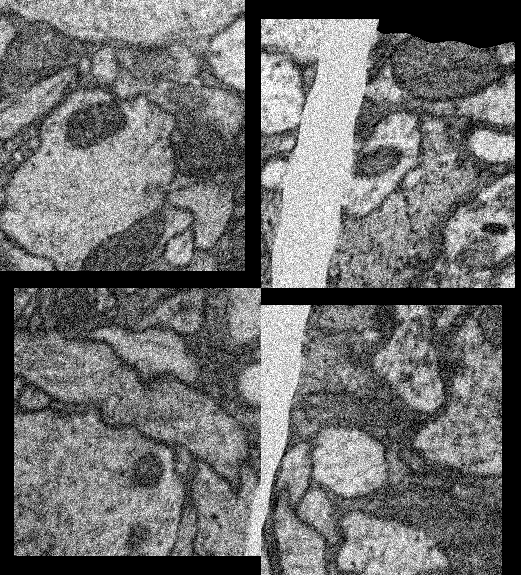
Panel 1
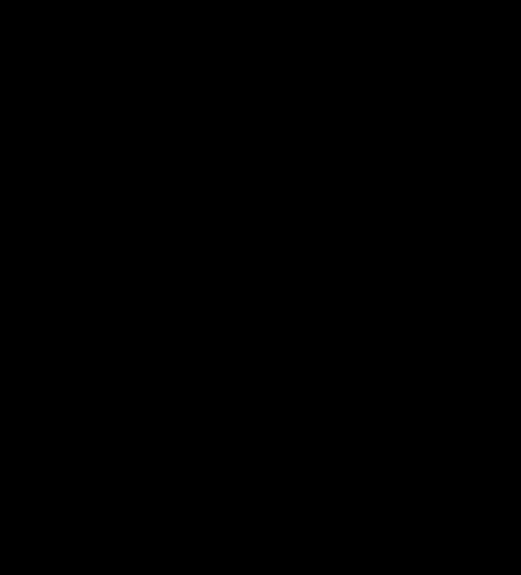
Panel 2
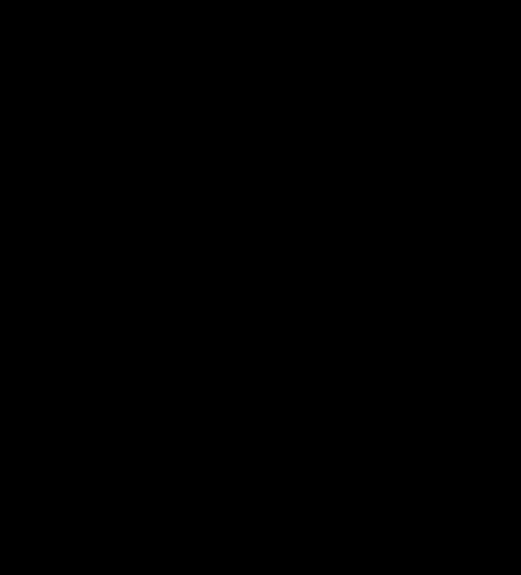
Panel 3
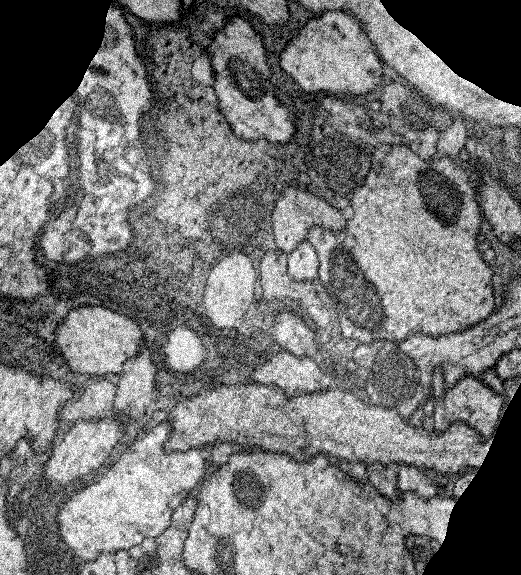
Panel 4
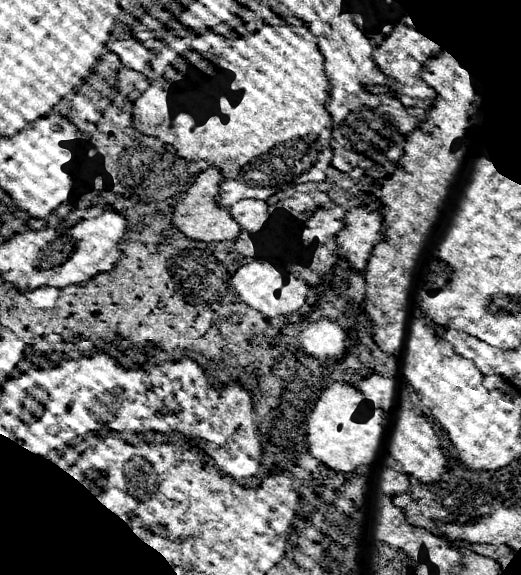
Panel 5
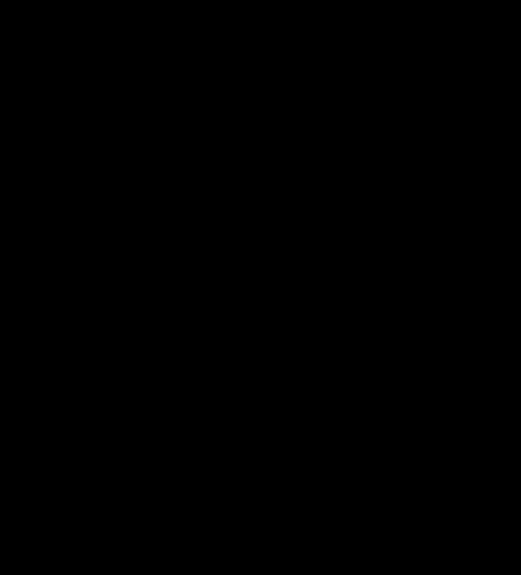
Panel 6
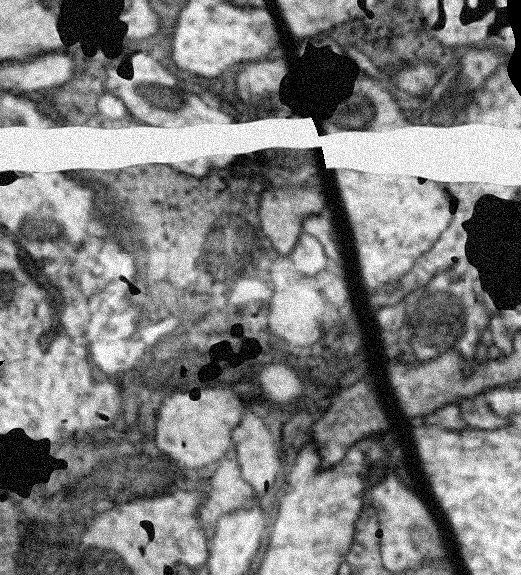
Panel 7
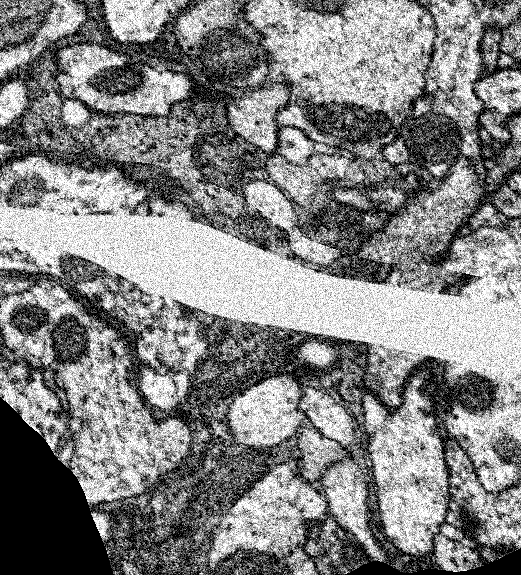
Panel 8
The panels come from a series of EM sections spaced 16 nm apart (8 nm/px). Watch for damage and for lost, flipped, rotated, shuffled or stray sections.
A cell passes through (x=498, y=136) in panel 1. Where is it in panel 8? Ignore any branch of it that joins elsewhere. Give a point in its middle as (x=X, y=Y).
(x=10, y=102)

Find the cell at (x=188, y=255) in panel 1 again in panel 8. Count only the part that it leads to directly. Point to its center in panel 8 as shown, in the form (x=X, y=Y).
(x=294, y=145)

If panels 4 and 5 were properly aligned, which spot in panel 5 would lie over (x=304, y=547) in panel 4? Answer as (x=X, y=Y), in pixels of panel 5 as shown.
(x=488, y=222)

